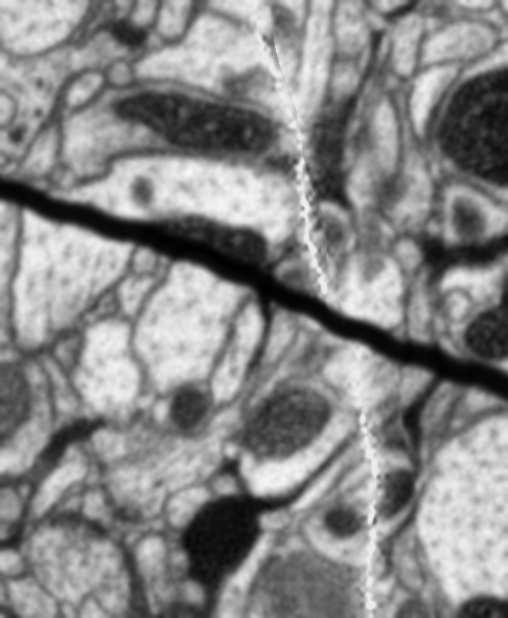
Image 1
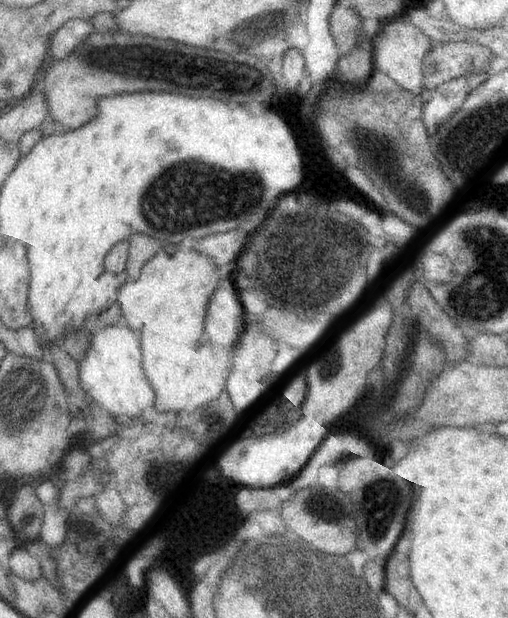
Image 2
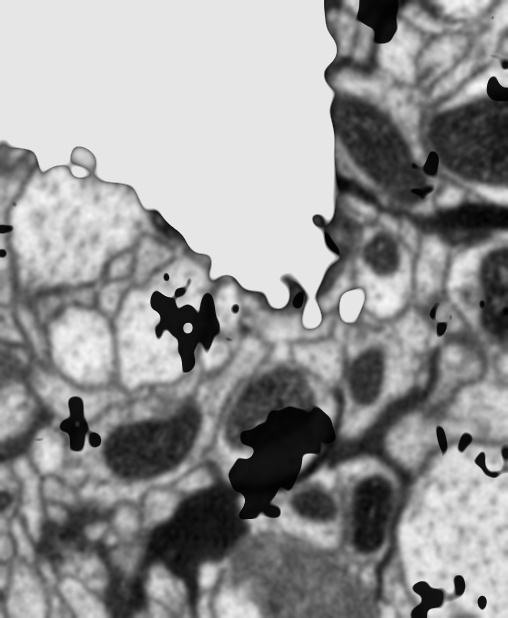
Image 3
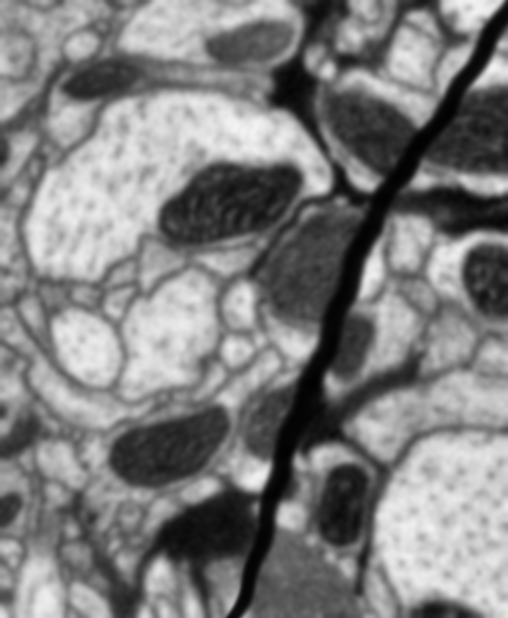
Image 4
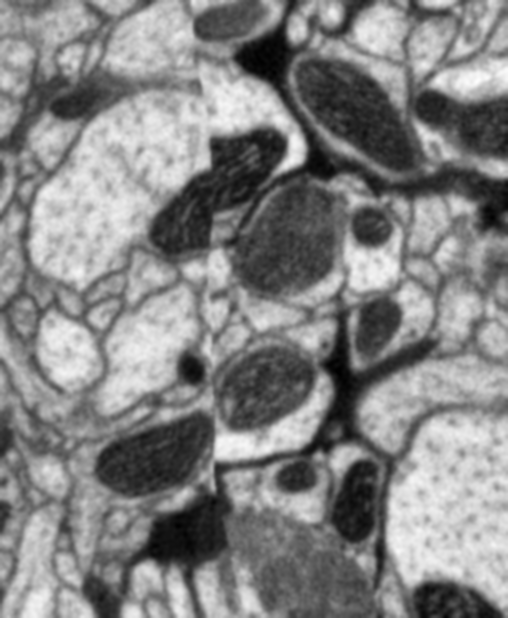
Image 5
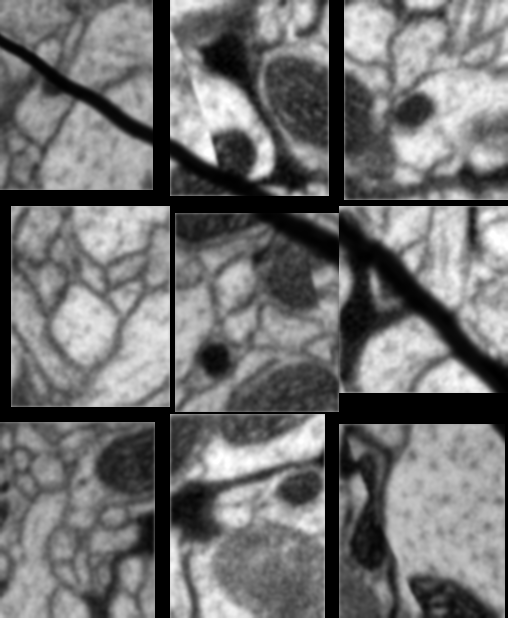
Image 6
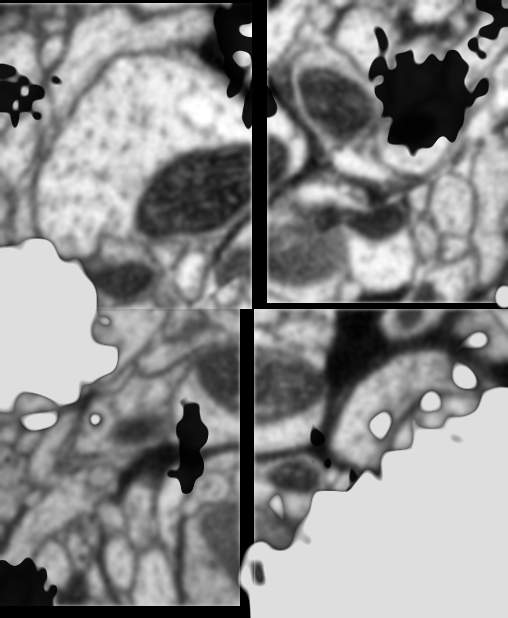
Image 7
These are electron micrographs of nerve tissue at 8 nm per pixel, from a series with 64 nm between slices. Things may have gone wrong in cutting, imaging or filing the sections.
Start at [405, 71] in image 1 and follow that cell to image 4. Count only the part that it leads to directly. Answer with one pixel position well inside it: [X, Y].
[409, 57]

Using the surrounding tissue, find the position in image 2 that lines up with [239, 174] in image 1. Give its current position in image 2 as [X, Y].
[240, 121]

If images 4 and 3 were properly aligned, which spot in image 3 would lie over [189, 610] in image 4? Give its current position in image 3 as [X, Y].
[180, 606]

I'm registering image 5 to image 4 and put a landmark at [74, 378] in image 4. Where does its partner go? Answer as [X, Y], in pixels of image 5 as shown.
[66, 389]

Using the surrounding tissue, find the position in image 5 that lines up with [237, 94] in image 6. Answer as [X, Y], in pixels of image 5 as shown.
[266, 88]

